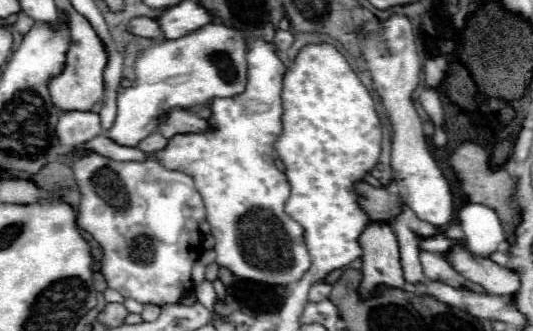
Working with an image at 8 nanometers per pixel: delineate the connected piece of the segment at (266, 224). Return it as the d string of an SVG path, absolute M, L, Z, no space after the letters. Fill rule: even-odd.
M257 40L251 46L247 64L249 80L245 92L241 92L241 96L213 100L213 104L209 104L211 116L207 120L213 120L213 132L197 132L197 136L173 136L161 152L153 154L153 158L169 170L179 170L191 176L205 202L207 222L211 226L217 252L215 262L207 268L207 280L215 280L217 270L225 266L235 276L245 280L287 286L305 274L305 270L311 266L311 258L303 242L303 228L283 210L291 188L285 172L275 166L275 142L277 136L281 136L281 78L285 64L277 58L275 44L267 44L265 40Z

